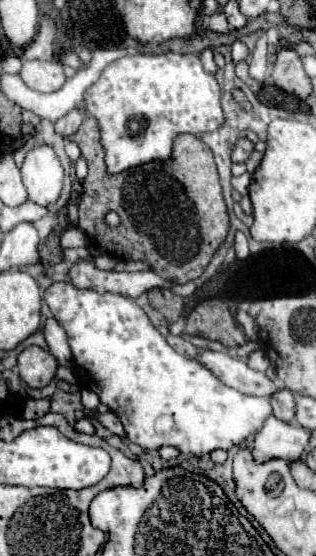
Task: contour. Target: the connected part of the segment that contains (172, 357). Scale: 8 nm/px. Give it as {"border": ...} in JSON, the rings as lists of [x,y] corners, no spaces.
{"border":[[[55,282],[45,288],[43,300],[53,312],[55,320],[67,332],[75,372],[83,386],[93,390],[101,402],[109,406],[109,410],[121,420],[127,438],[145,450],[175,446],[191,456],[203,456],[217,448],[231,450],[241,446],[273,414],[267,398],[241,394],[235,388],[225,386],[209,368],[197,360],[175,352],[133,298],[109,292],[99,294],[95,290],[75,288],[69,282]]]}

